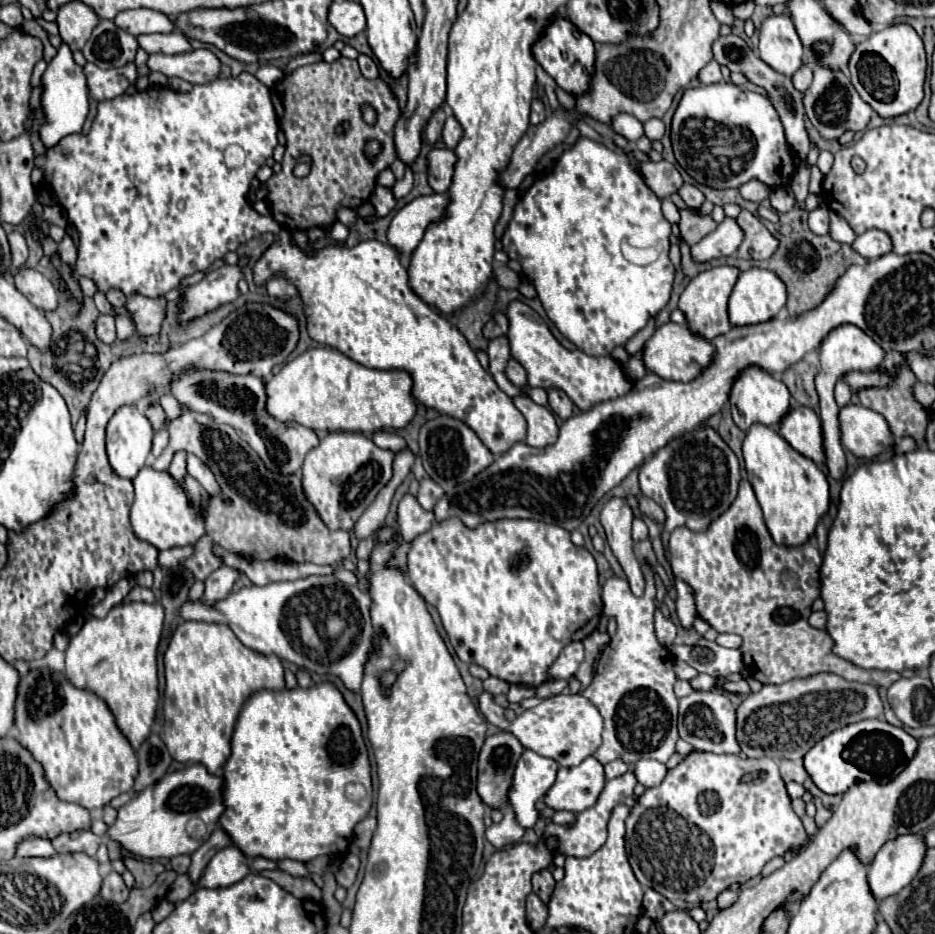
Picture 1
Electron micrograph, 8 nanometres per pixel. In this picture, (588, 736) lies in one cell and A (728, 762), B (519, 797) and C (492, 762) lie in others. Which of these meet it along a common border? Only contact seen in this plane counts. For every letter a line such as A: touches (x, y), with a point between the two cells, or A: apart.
A: apart
B: touches (543, 755)
C: touches (515, 736)

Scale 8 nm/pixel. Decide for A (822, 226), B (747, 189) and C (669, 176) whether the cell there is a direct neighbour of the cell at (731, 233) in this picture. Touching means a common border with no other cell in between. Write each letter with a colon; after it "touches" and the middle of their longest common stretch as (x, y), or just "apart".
A: apart
B: apart
C: apart

